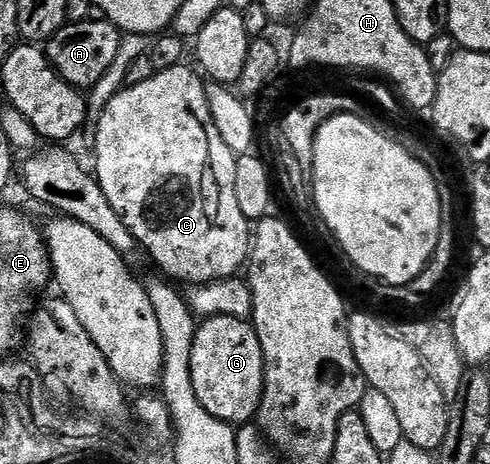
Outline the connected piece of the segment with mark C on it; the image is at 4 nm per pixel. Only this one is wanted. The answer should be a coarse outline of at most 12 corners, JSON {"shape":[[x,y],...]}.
{"shape":[[149,74],[99,112],[94,174],[183,285],[250,254],[205,80]]}

